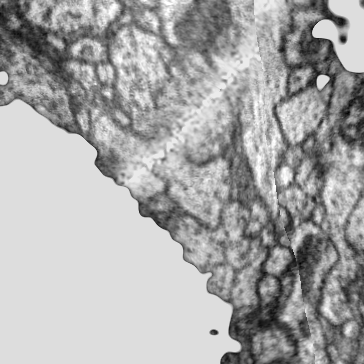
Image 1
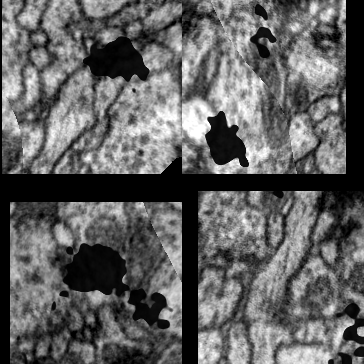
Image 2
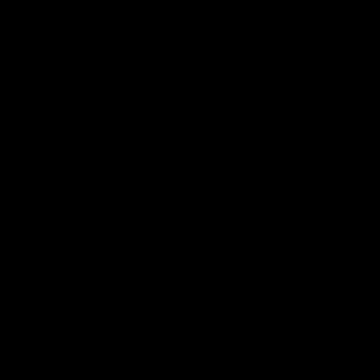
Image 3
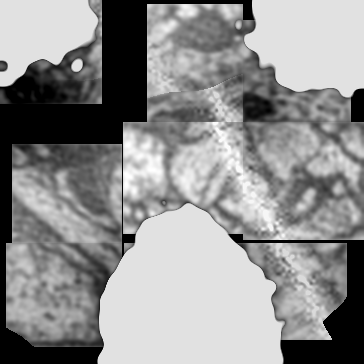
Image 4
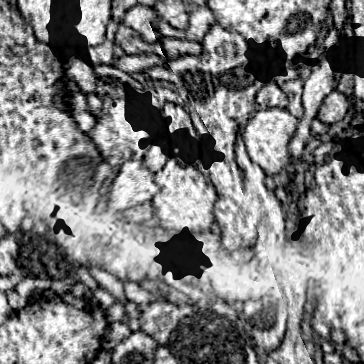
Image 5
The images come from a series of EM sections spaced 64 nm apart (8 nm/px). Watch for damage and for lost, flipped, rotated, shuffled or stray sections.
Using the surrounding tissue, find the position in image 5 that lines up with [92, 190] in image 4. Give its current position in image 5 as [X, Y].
[258, 318]

